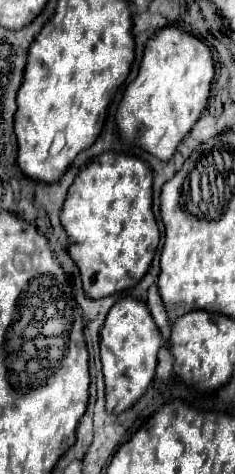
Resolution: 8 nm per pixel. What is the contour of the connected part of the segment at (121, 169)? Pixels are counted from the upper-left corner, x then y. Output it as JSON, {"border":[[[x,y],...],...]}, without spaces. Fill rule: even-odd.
{"border":[[[106,151],[80,169],[74,183],[70,185],[60,219],[68,233],[68,249],[80,269],[82,285],[88,297],[100,299],[130,289],[148,271],[160,241],[160,229],[152,213],[152,179],[152,167],[142,157]]]}

